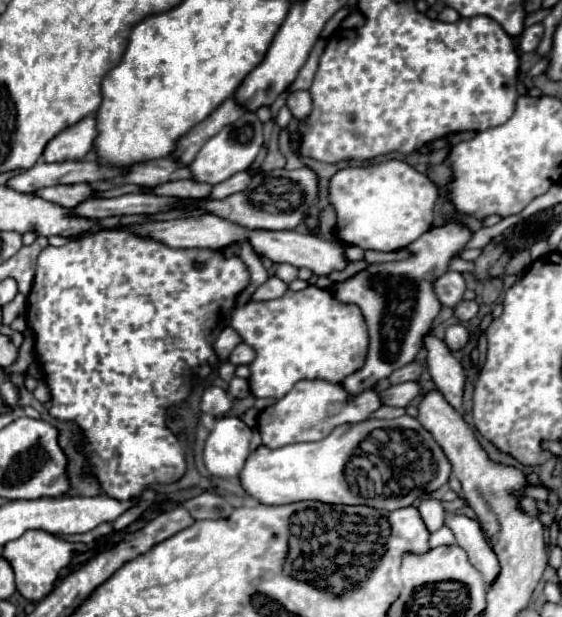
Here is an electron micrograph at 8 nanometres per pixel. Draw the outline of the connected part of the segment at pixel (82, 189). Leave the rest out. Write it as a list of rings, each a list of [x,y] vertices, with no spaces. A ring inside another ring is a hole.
[[[78,183],[78,185],[52,185],[52,187],[42,187],[38,191],[34,191],[36,197],[42,197],[50,203],[58,203],[66,209],[72,209],[76,207],[78,203],[82,203],[84,199],[92,197],[92,189],[84,183]]]

